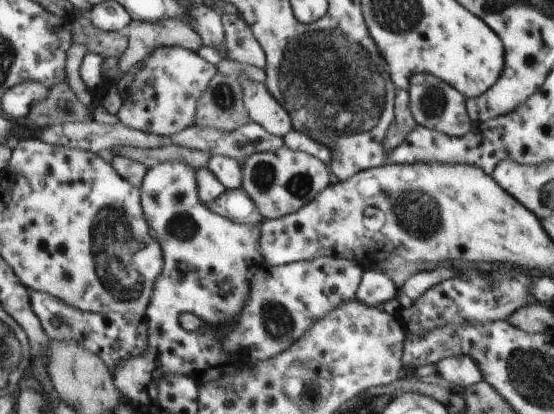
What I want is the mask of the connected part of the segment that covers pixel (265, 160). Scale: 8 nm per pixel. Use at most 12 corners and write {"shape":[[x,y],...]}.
{"shape":[[287,145],[252,154],[242,187],[265,219],[331,184],[319,157]]}

